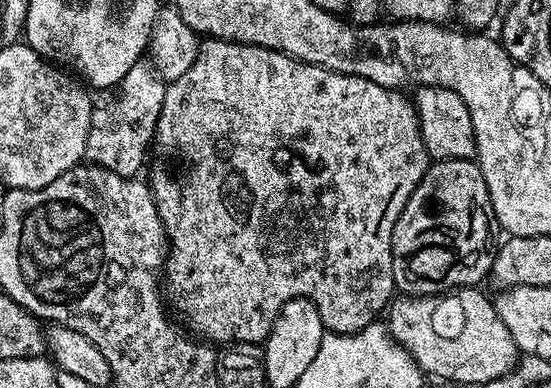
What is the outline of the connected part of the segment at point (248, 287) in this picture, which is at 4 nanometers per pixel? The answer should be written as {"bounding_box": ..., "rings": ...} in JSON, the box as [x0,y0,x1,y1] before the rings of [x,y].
{"bounding_box":[150,38,430,344],"rings":[[[208,38],[201,41],[194,64],[182,76],[167,83],[155,141],[177,150],[188,161],[188,174],[175,178],[160,170],[150,178],[150,185],[151,201],[156,202],[154,213],[164,225],[164,233],[168,235],[168,257],[162,271],[166,298],[171,309],[176,309],[188,321],[187,329],[193,335],[212,344],[263,343],[280,309],[295,298],[309,298],[318,308],[318,316],[322,316],[325,331],[333,334],[357,334],[388,310],[396,290],[392,267],[394,224],[430,165],[428,149],[420,131],[420,117],[415,101],[409,95],[407,98],[396,90],[387,90],[376,78],[359,78],[328,70],[325,66],[299,62],[281,50]]]}

